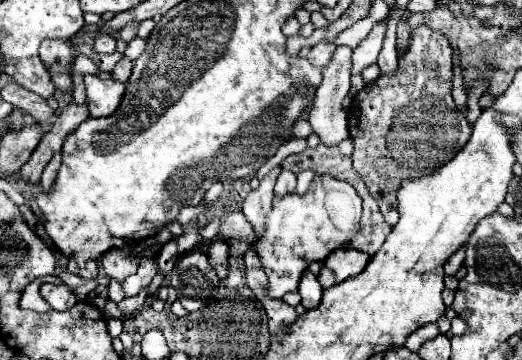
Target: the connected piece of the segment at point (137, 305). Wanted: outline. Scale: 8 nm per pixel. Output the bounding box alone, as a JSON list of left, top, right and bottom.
[118,288,146,316]

